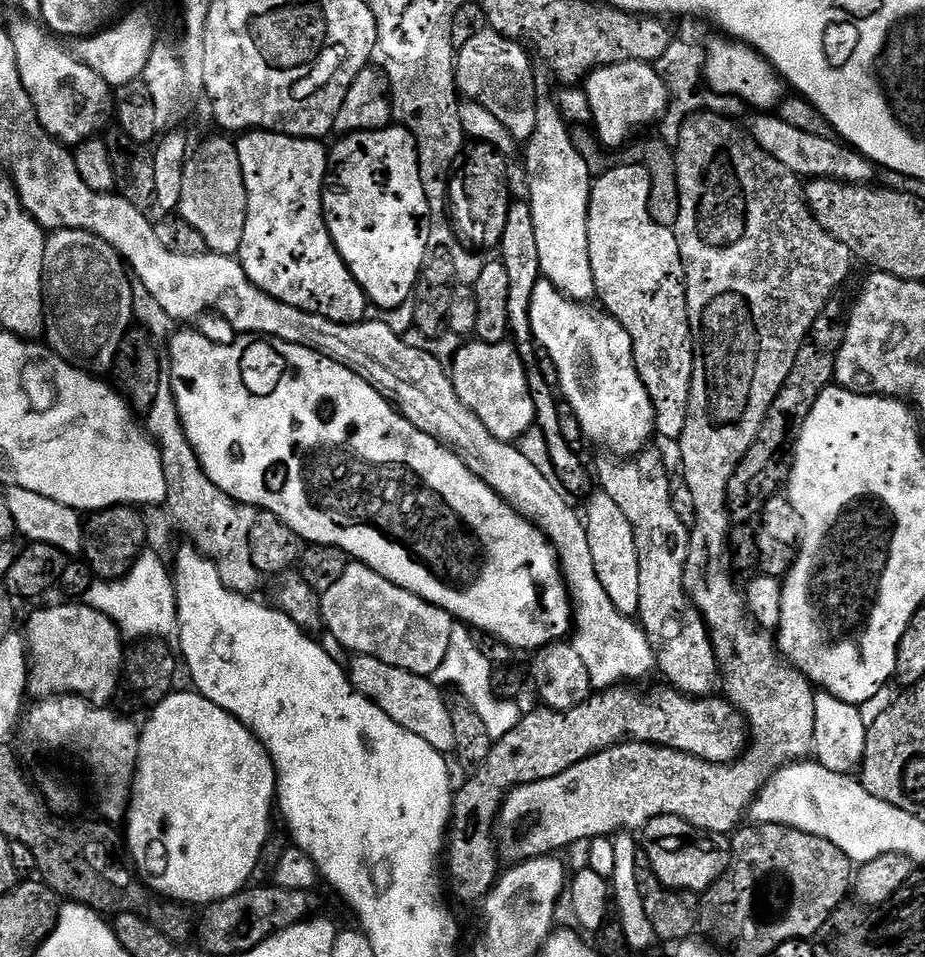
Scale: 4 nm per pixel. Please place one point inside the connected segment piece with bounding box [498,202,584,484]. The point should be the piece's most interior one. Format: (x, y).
(518, 250)

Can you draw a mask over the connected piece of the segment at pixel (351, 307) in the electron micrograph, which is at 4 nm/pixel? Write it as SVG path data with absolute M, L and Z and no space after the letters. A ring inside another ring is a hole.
M259 130L237 135L234 143L238 150L238 162L242 162L242 178L246 182L248 199L246 230L242 230L238 259L250 282L275 300L303 312L318 314L330 322L361 323L369 315L370 301L338 254L328 232L328 224L324 221L324 179L328 176L329 149L323 148L320 145L323 143L316 138Z

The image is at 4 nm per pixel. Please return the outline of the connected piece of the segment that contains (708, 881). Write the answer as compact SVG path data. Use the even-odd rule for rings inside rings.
M659 816L642 830L642 856L664 887L681 894L703 894L726 874L732 845L727 835L704 832L677 816Z

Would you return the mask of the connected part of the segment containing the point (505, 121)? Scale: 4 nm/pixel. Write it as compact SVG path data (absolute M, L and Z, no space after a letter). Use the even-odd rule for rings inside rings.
M489 30L466 42L456 56L459 95L465 101L486 106L486 110L490 110L490 114L494 114L494 118L510 130L517 142L526 142L531 138L536 125L536 77L527 54L525 45Z

